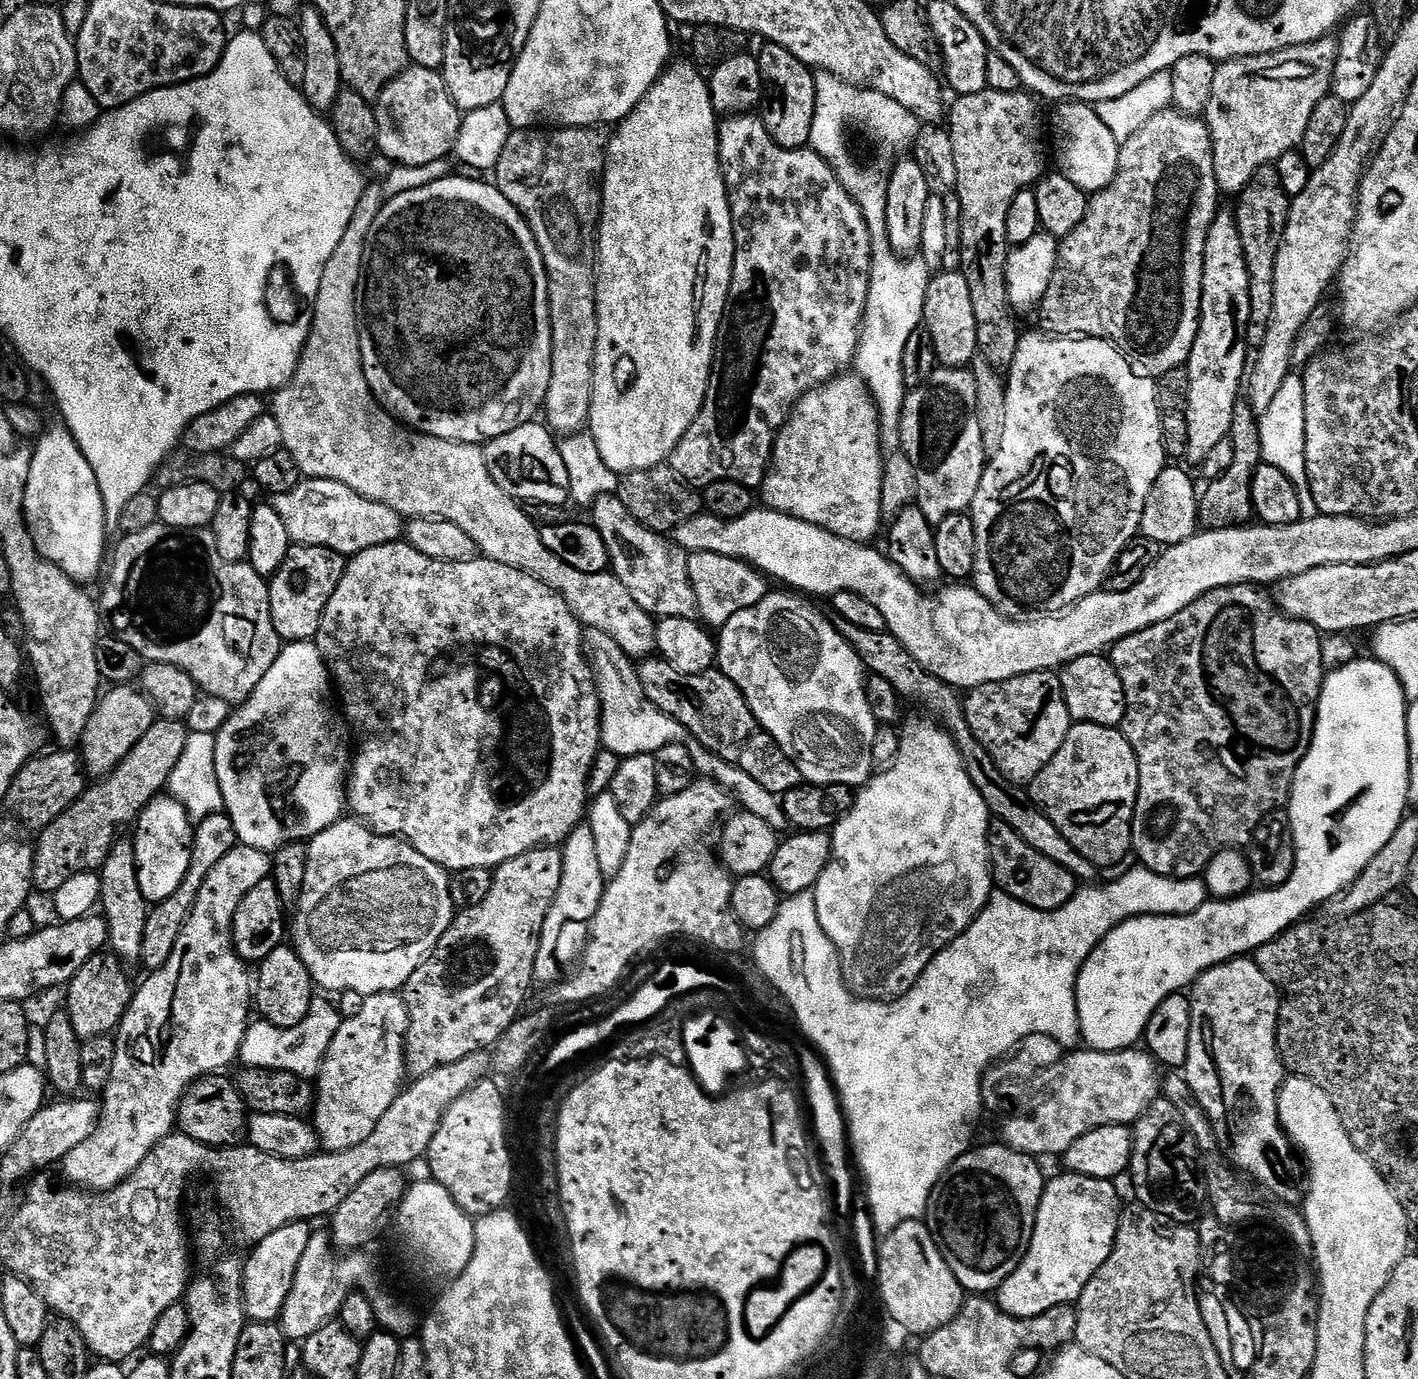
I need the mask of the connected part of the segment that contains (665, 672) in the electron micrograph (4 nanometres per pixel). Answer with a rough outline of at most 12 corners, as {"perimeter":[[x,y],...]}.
{"perimeter":[[648,658],[648,701],[699,747],[771,792],[800,787],[795,760],[730,677]]}

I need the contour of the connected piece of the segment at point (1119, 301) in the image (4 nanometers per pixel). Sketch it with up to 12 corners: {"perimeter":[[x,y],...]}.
{"perimeter":[[1159,112],[1038,305],[1157,377],[1200,334],[1212,135]]}

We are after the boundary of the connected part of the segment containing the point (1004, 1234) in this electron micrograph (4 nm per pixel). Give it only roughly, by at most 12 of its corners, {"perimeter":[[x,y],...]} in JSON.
{"perimeter":[[988,1168],[943,1181],[935,1227],[965,1293],[991,1293],[1036,1229]]}

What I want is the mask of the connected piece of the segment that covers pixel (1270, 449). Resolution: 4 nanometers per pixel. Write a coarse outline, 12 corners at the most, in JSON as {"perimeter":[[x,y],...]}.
{"perimeter":[[1289,374],[1258,420],[1263,463],[1308,488],[1310,416]]}

